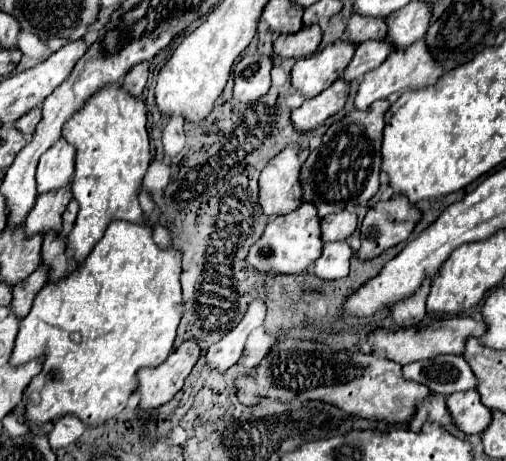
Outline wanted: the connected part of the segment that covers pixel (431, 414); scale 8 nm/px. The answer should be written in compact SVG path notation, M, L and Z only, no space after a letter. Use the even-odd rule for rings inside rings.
M433 394L429 396L425 402L421 402L421 406L417 408L417 414L415 418L411 420L411 430L413 432L421 432L421 426L425 422L437 422L441 424L449 434L457 436L457 438L465 438L465 434L455 426L449 410L447 410L447 404L445 404L445 396L441 394Z

